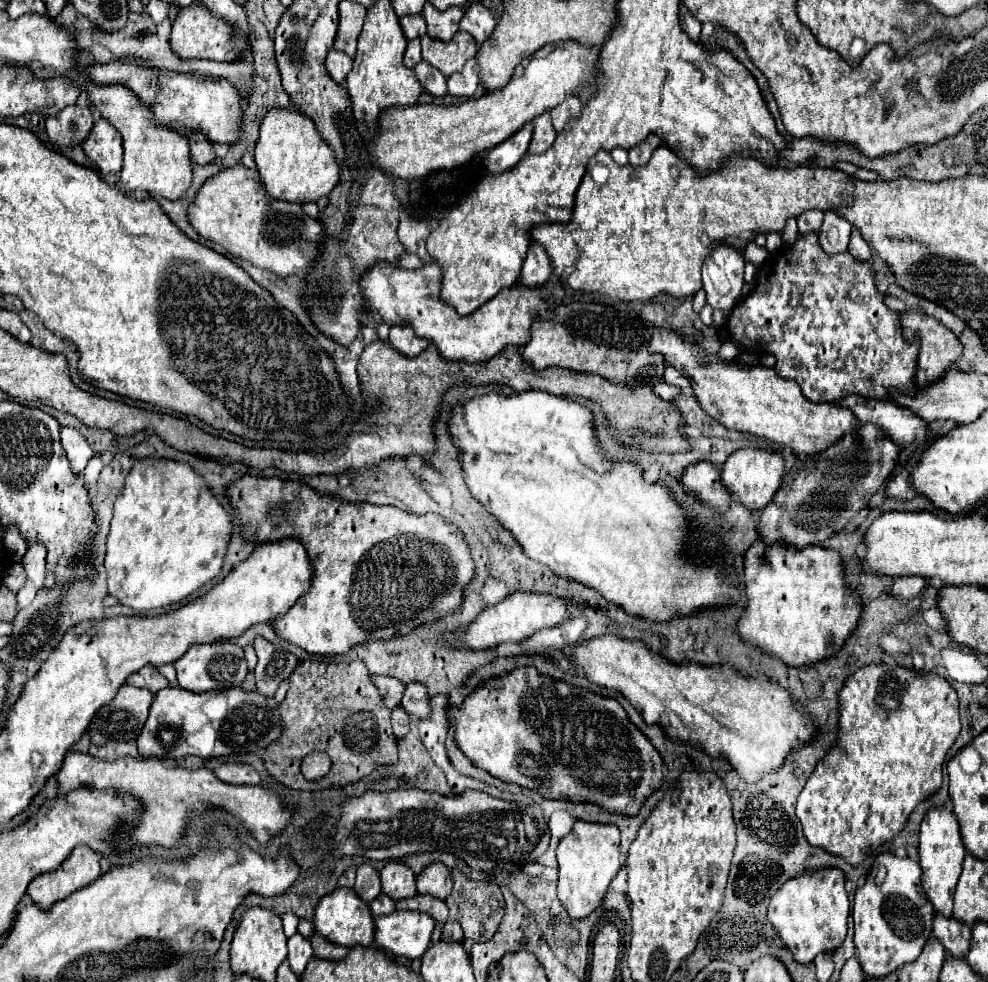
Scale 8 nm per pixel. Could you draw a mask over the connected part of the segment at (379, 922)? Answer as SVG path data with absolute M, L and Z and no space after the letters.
M410 910L374 918L376 944L384 950L390 950L394 956L404 956L408 960L420 958L428 950L432 930L434 920L428 914Z

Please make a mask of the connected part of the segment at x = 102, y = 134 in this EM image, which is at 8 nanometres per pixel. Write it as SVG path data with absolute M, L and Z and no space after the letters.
M96 120L82 148L86 156L98 166L98 172L102 176L118 174L122 170L122 138L108 120Z

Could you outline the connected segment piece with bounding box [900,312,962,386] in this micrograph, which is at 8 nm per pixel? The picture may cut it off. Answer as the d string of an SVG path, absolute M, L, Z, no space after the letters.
M902 312L900 326L902 326L902 334L904 334L906 342L916 338L916 334L920 336L920 354L916 360L916 384L918 386L926 386L928 382L934 382L936 378L940 378L954 364L954 360L960 358L960 354L962 354L962 344L958 342L958 338L940 320L936 320L930 314Z

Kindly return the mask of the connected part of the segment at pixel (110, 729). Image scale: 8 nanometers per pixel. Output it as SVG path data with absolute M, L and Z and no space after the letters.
M122 686L116 698L98 712L98 718L88 730L92 744L106 744L110 740L128 742L138 738L148 710L152 706L154 692L134 686Z

